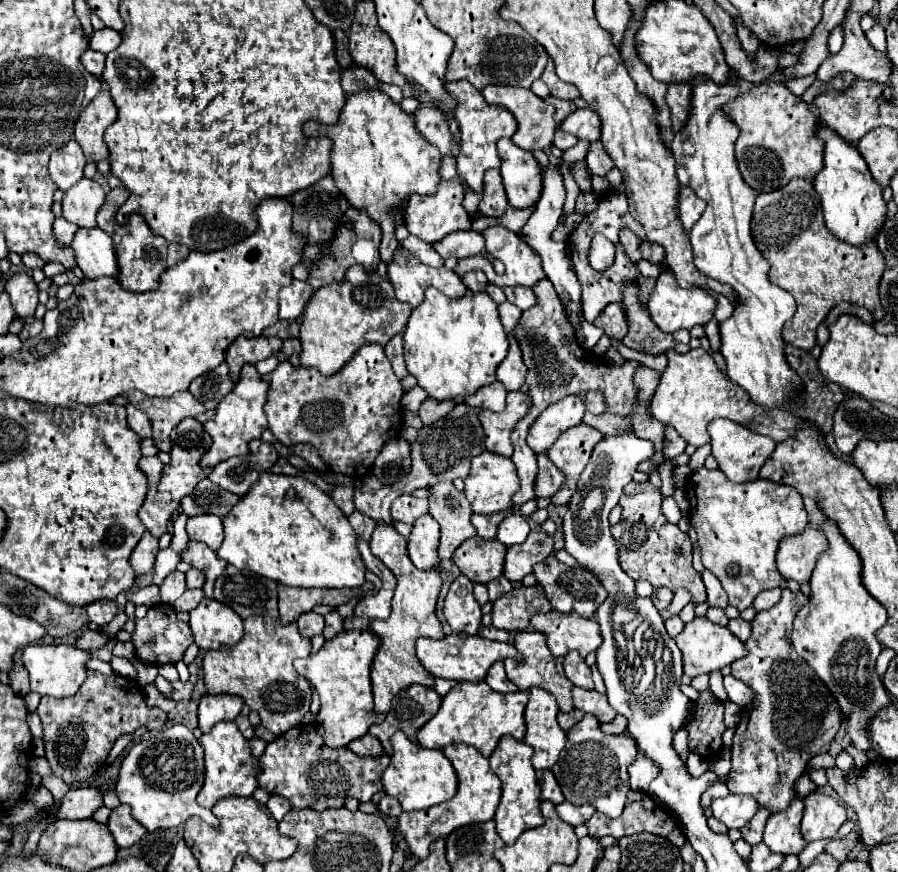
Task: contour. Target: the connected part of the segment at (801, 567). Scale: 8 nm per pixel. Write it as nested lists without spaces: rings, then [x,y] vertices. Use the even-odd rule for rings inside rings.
[[[807,525],[805,531],[801,535],[789,535],[785,537],[781,543],[779,543],[779,549],[777,549],[777,567],[779,567],[779,573],[785,577],[785,579],[795,579],[797,583],[803,583],[803,581],[809,581],[811,579],[811,573],[815,569],[815,563],[819,559],[819,555],[829,547],[829,541],[825,539],[825,535],[821,535],[821,531],[813,525]]]

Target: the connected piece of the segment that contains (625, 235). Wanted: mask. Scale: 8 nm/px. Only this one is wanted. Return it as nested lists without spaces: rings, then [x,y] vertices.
[[[627,227],[625,229],[621,229],[621,233],[619,233],[619,241],[621,241],[621,245],[625,247],[625,255],[627,255],[627,259],[631,259],[631,261],[639,261],[641,259],[641,251],[639,251],[639,237],[635,235],[635,233],[631,233]]]

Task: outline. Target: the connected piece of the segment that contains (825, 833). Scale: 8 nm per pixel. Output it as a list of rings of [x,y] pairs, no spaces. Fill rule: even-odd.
[[[813,791],[803,799],[805,811],[801,821],[801,835],[805,841],[817,841],[823,837],[833,837],[837,829],[845,823],[845,807],[833,797],[825,797]]]

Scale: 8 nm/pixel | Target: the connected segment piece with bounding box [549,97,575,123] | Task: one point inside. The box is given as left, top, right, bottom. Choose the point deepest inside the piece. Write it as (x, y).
(562, 108)

